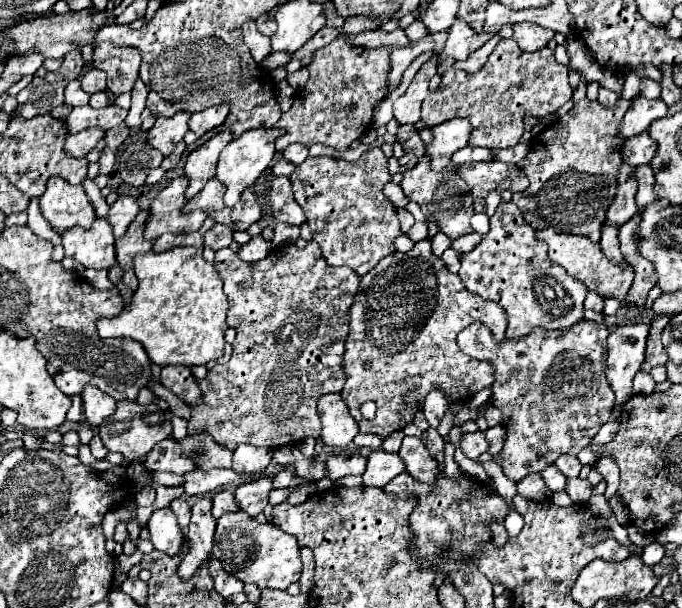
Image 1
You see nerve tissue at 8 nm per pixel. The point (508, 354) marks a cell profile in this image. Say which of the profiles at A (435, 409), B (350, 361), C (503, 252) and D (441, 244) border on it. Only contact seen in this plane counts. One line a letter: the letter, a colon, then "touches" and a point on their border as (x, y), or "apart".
A: apart
B: touches (475, 357)
C: touches (543, 328)
D: apart

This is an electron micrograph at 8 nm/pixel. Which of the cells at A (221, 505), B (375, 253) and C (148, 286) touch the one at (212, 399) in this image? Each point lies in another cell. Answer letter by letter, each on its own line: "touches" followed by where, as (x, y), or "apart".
A: apart
B: touches (335, 265)
C: touches (223, 292)

